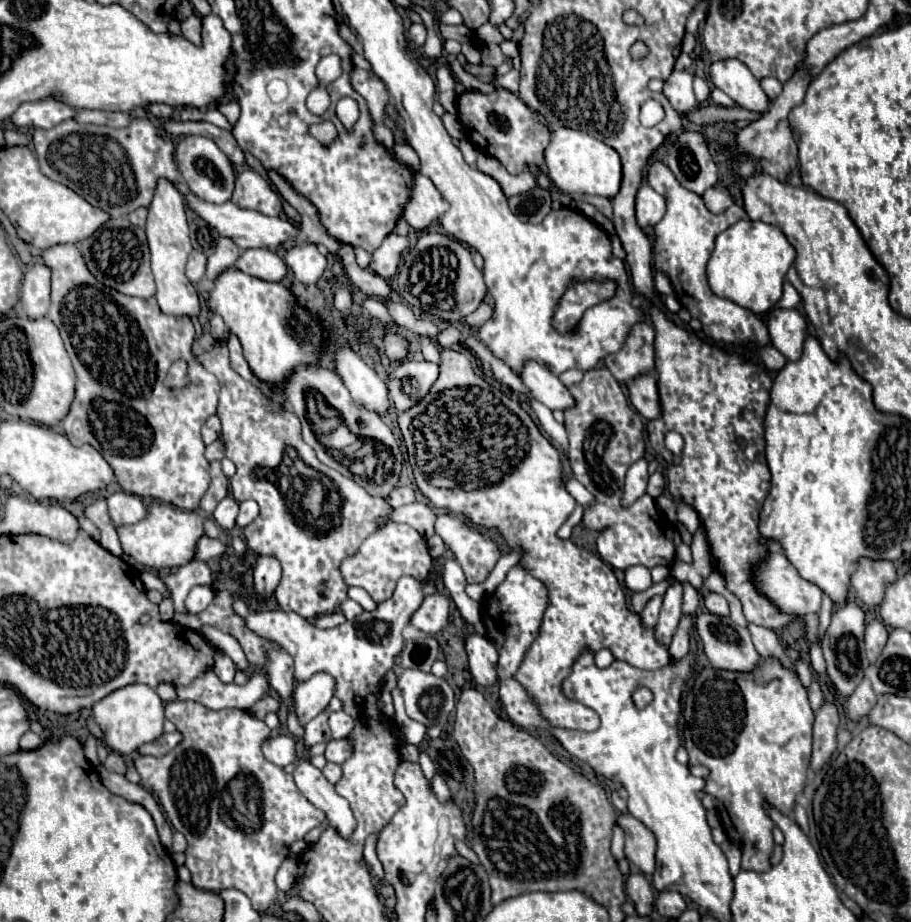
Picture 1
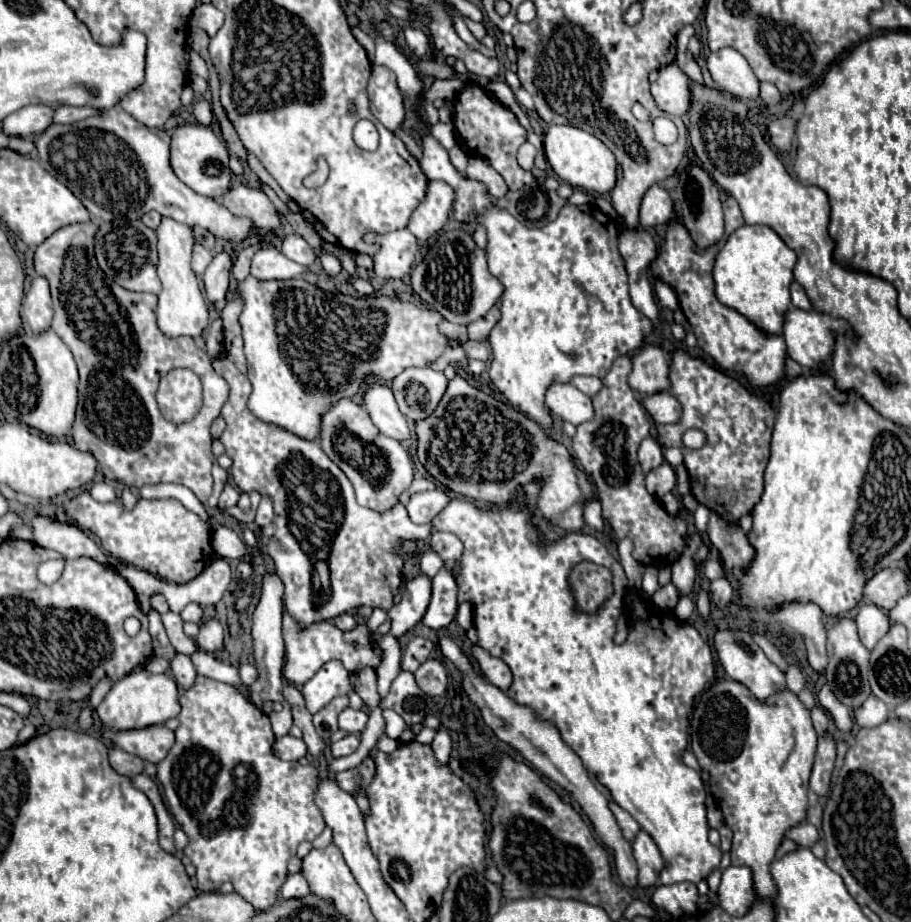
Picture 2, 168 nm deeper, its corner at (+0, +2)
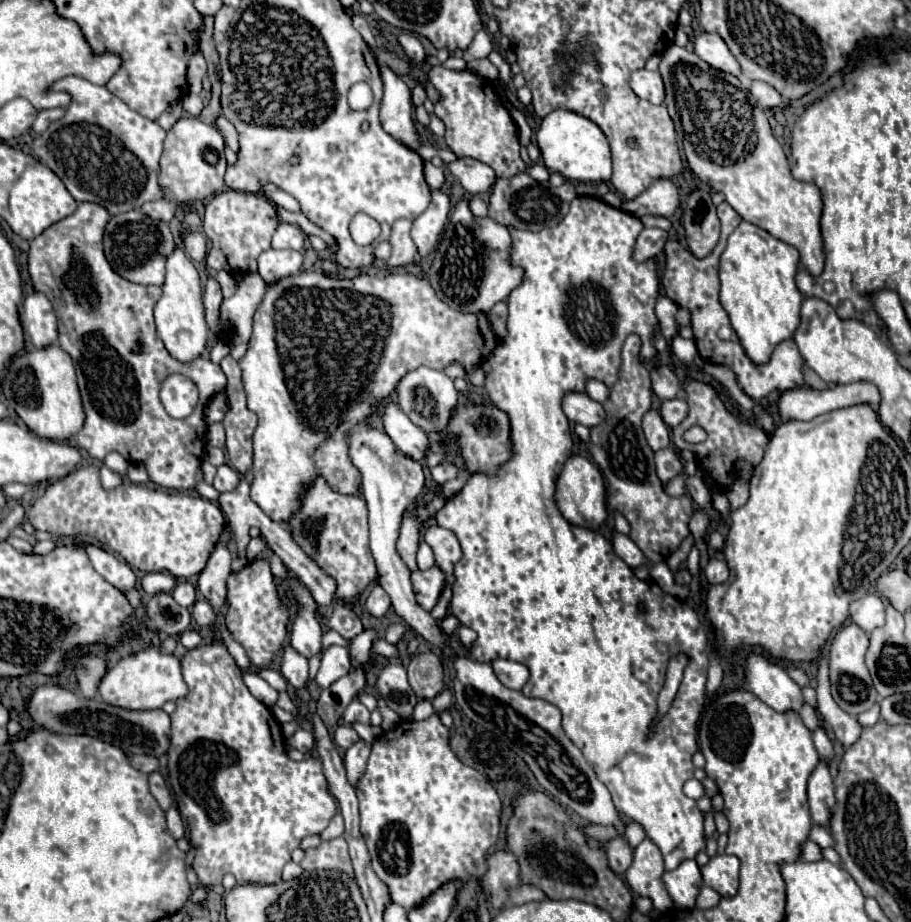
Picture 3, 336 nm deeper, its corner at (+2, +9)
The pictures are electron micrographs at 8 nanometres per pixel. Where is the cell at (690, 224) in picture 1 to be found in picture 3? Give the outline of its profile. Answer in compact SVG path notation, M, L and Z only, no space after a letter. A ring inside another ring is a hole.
M721 203L721 249L713 249L707 257L699 259L695 257L689 249L685 249L679 241L667 241L665 243L665 265L663 265L663 277L661 277L661 283L663 283L663 289L665 289L665 295L677 303L679 307L683 309L689 309L691 311L691 327L693 327L693 333L695 333L695 343L697 343L697 349L701 353L701 357L709 363L717 363L717 365L725 365L729 367L735 377L737 377L737 383L745 389L745 393L755 399L755 401L763 401L767 399L767 395L771 395L773 391L787 391L787 389L795 389L797 385L803 385L803 359L799 355L799 349L795 343L791 343L789 339L787 341L781 341L767 363L763 365L757 365L753 363L745 349L741 347L739 339L733 337L729 341L721 341L717 337L717 331L719 327L723 325L729 325L729 315L725 313L725 309L721 307L719 303L719 275L717 275L717 267L719 267L719 257L725 249L725 243L727 243L727 237L731 235L731 231L741 223L741 217L737 215L737 211L733 207L729 207L729 203Z

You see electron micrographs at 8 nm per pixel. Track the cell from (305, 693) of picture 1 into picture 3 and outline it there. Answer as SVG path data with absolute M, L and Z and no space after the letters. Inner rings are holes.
M331 645L323 653L321 667L319 667L319 673L315 677L315 683L321 689L331 687L337 679L345 677L349 671L351 671L351 659L349 659L347 649L345 647L339 647L339 645Z

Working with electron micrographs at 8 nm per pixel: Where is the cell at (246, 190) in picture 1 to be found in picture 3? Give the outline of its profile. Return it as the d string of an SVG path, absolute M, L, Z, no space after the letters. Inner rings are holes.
M233 189L217 193L207 203L203 221L203 231L213 245L207 255L207 265L217 271L225 269L229 273L235 273L235 279L241 281L247 273L257 271L257 257L261 251L271 247L271 237L277 225L277 209L269 199L265 199L265 195Z

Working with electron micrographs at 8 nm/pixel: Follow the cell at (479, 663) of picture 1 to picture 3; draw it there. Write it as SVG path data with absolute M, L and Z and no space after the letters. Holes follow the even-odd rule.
M495 659L491 665L493 671L497 671L501 683L505 683L505 687L509 689L521 689L529 679L529 669L523 663L509 661L509 659Z

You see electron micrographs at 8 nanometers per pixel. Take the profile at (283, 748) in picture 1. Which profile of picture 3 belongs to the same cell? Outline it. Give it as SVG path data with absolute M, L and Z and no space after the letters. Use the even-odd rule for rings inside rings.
M297 729L291 737L287 737L287 745L301 751L301 753L309 753L313 751L315 747L315 741L313 741L313 735L311 731L305 731L305 729Z

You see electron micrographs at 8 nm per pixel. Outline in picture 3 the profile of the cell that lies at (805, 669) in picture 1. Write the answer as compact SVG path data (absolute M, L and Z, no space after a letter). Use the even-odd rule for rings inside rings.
M805 703L805 705L803 705L803 709L801 709L799 713L801 713L801 719L803 719L803 723L805 723L805 725L807 725L811 731L813 731L813 729L815 729L815 727L821 723L821 721L819 721L819 715L817 715L817 711L815 711L815 709L813 709L809 703Z

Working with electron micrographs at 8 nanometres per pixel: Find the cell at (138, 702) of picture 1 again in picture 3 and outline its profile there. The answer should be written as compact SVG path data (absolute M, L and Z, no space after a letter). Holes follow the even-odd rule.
M157 647L141 649L135 657L121 659L113 669L105 673L105 679L99 683L101 701L133 711L151 711L161 709L167 701L177 701L187 695L187 685L181 677L181 665L175 655L163 655Z

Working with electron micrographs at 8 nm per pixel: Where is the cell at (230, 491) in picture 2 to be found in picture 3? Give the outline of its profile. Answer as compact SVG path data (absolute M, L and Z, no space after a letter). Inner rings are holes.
M221 465L221 467L217 469L213 487L215 487L219 493L227 493L227 491L233 491L233 489L239 485L239 481L241 481L241 477L239 477L239 473L237 473L233 467Z

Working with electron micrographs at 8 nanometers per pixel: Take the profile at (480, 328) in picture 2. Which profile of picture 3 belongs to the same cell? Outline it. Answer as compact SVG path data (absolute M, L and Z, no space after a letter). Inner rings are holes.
M501 301L501 303L493 305L485 315L487 315L489 325L493 327L493 333L497 335L497 339L503 339L503 337L507 335L507 329L505 329L505 321L507 321L507 303Z

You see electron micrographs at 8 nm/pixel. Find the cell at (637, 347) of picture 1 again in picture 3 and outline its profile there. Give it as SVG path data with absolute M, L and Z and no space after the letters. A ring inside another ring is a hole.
M667 365L651 369L649 375L651 375L651 387L659 399L673 399L679 395L681 383Z

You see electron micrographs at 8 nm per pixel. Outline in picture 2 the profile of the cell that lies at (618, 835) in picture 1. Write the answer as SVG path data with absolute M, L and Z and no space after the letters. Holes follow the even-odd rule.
M611 802L609 806L611 806L611 810L613 810L613 814L615 814L621 830L623 830L623 834L625 834L625 838L627 838L629 842L633 842L635 836L639 834L639 830L641 830L641 826L637 824L637 820L635 820L631 814L627 814L627 812L625 812L623 808L619 808L615 802Z

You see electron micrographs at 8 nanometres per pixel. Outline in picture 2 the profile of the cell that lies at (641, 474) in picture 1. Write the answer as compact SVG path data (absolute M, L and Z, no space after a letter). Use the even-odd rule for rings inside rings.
M647 436L647 438L641 442L639 462L643 462L643 472L645 472L645 474L663 464L663 448L661 448L661 444L659 444L653 436Z

